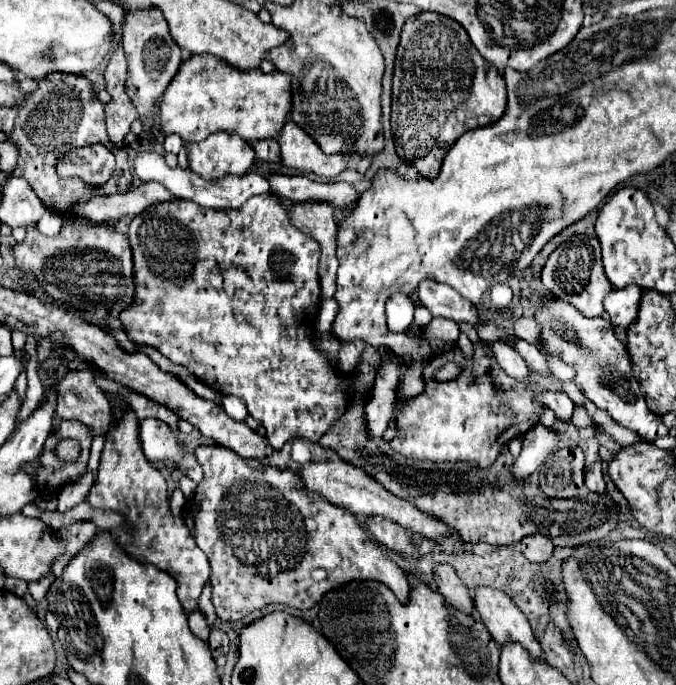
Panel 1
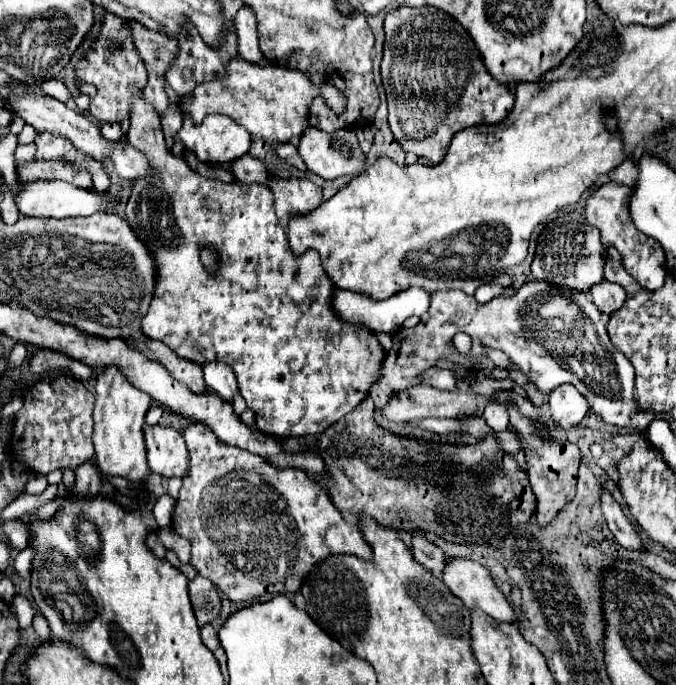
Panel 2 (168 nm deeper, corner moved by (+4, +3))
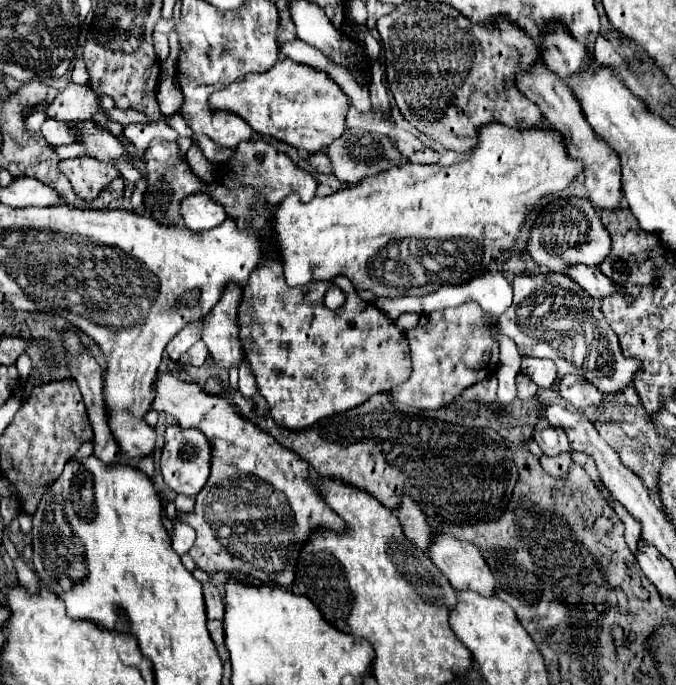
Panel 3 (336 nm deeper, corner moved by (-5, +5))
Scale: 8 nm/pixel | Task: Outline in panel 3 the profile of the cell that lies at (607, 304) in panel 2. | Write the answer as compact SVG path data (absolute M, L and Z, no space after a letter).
M570 265L564 269L564 275L570 277L588 295L592 295L596 299L600 299L604 295L612 295L612 291L616 291L616 287L618 287L618 283L614 283L612 279L602 275L596 267L588 267L588 265Z

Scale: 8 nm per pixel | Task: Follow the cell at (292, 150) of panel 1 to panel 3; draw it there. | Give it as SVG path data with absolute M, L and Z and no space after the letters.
M376 133L340 137L340 139L336 139L336 143L332 143L332 147L326 149L326 153L332 159L334 175L348 185L358 185L364 177L372 177L390 167L410 163L410 159L404 153L400 153L398 147L386 135L376 135Z

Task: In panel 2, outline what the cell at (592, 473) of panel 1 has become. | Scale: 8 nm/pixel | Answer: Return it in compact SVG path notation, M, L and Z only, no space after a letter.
M601 487L601 495L603 495L601 497L601 511L603 511L605 521L609 523L609 529L615 535L615 539L627 549L643 549L643 543L641 543L637 531L633 529L631 521L625 517L621 505L615 503L615 499L611 497L611 493L605 487Z

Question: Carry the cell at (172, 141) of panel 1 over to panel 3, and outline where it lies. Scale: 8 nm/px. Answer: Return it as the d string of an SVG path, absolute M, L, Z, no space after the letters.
M162 73L158 89L156 89L156 101L158 101L160 111L164 115L174 115L180 109L182 99L184 97L180 95L180 87L176 87L176 79L172 75Z

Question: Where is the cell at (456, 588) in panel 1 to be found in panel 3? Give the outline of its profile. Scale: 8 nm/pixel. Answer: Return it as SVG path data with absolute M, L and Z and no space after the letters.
M408 495L402 497L402 503L398 507L398 521L402 525L404 535L422 551L428 549L428 539L432 539L432 531L426 523L426 515L420 511L416 501Z

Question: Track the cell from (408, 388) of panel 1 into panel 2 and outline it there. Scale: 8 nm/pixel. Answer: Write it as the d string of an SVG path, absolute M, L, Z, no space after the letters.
M429 369L421 375L421 379L423 379L423 383L427 383L431 387L439 387L439 389L453 389L455 387L455 377L447 369Z

